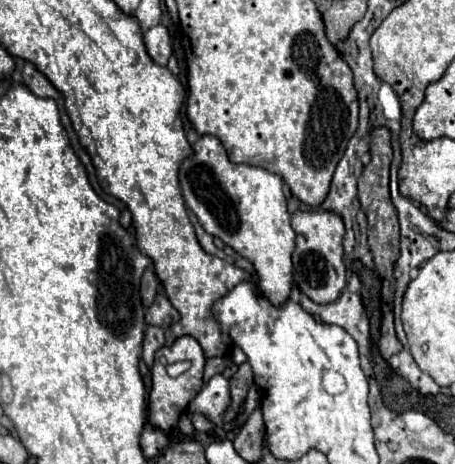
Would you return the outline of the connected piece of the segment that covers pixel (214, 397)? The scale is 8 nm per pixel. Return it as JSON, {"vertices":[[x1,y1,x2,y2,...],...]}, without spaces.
{"vertices":[[215,375,203,385,199,395,189,403,189,409,205,413,215,425,229,431,235,427,235,421,233,423,223,421,223,411,227,409,227,405,229,405,229,381,223,375]]}

